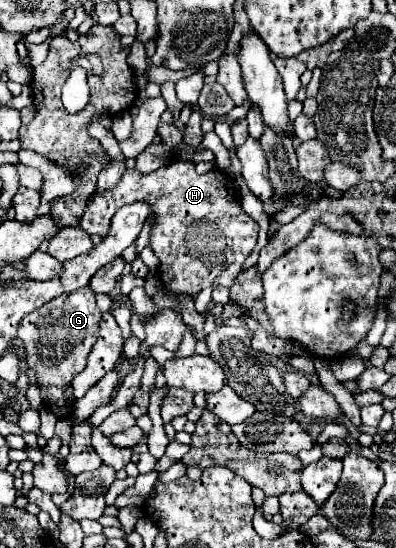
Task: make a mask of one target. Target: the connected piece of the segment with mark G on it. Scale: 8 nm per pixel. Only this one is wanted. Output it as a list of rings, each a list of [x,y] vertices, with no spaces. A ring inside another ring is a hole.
[[[83,286],[83,290],[53,298],[39,310],[27,314],[19,324],[19,338],[29,354],[27,366],[37,372],[45,406],[59,418],[71,416],[71,410],[67,410],[69,400],[65,398],[63,390],[87,366],[87,356],[99,334],[99,320],[101,310],[95,304],[95,294],[89,286]]]

